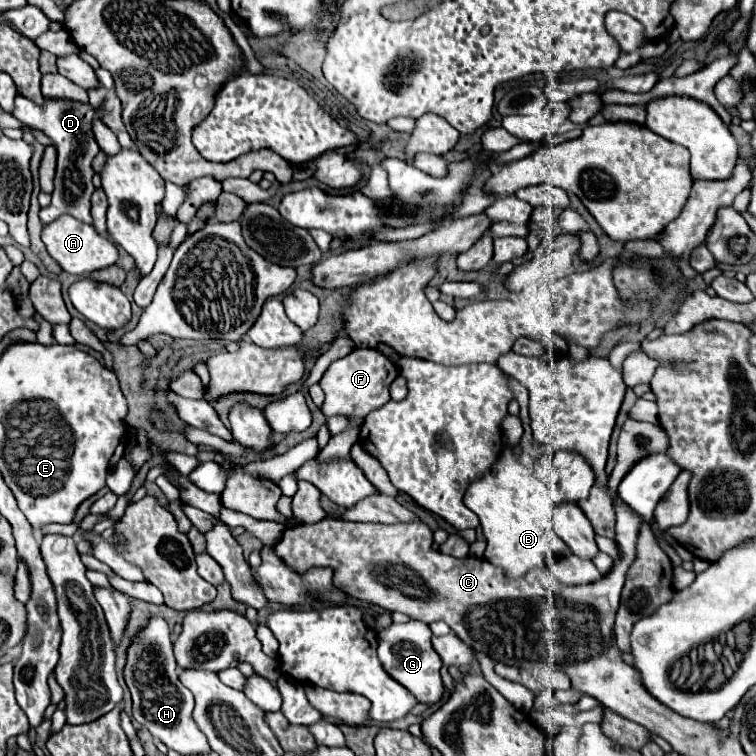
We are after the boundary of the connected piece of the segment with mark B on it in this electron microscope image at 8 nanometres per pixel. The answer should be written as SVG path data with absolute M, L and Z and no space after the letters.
M509 447L497 459L495 469L485 473L481 479L475 479L473 483L469 483L469 487L465 491L465 505L481 519L481 527L487 537L485 559L497 567L503 567L509 577L523 577L529 569L545 569L547 553L565 555L567 545L555 535L555 531L551 527L551 511L559 501L563 501L561 493L551 491L543 481L539 481L531 469L527 469L523 463L519 463L519 457Z

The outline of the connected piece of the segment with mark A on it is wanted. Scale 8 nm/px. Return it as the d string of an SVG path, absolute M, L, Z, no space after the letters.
M61 215L53 223L45 225L43 233L41 233L41 239L43 239L49 255L61 265L63 271L67 271L71 275L89 275L97 269L111 267L117 261L117 247L113 245L113 241L99 235L93 229L93 225L81 223L81 221L73 219L71 215Z

